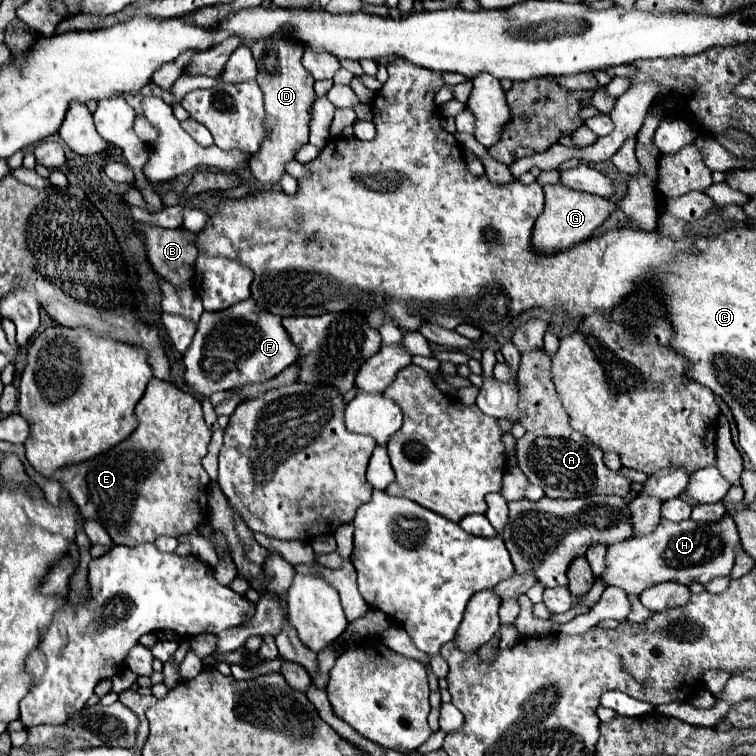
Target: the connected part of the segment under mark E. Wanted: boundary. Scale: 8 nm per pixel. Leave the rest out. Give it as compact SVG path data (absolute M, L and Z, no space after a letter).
M152 378L146 388L146 394L136 404L136 416L140 424L130 438L100 456L60 468L52 474L52 480L60 482L62 488L68 490L72 500L78 504L82 516L86 520L100 522L110 534L112 542L124 546L154 542L158 536L178 538L182 534L192 532L196 524L200 524L207 516L207 513L204 513L207 512L207 506L200 506L198 496L202 492L206 494L206 487L211 481L200 460L208 452L212 432L208 430L202 418L200 402L192 394L178 390L174 384L166 384L158 378Z

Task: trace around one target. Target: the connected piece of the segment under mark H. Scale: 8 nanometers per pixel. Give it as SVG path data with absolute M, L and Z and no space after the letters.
M726 512L726 516L712 524L696 524L694 520L672 522L660 520L654 532L648 536L632 536L622 540L620 544L608 546L608 568L602 580L608 586L618 586L626 590L626 594L640 596L642 590L660 584L660 582L700 582L706 584L716 576L728 576L734 562L736 552L740 548L740 534L734 522L734 512Z

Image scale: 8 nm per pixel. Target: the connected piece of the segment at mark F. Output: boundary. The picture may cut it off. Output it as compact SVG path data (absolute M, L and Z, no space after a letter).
M254 300L238 302L220 312L204 312L198 320L198 332L184 354L184 380L194 392L210 396L214 392L242 388L246 384L268 382L284 368L294 364L300 348L284 330L282 316L262 310Z

